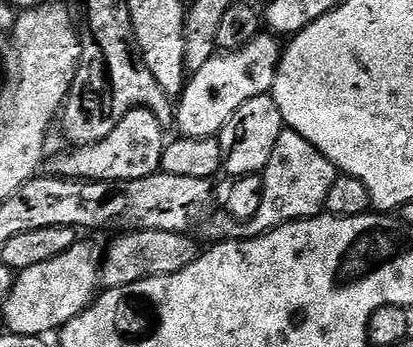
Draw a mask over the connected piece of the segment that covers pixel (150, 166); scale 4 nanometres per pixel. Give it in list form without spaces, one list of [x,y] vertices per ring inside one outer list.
[[[133,109],[120,121],[107,135],[107,139],[97,141],[94,145],[70,148],[70,153],[61,153],[53,161],[52,172],[59,177],[72,177],[79,181],[130,181],[131,179],[143,179],[147,175],[158,172],[161,168],[163,151],[167,144],[166,130],[159,127],[159,119],[150,109]]]

